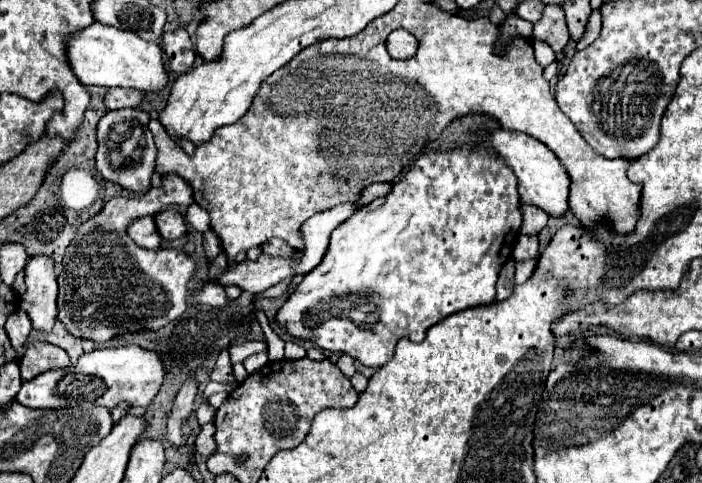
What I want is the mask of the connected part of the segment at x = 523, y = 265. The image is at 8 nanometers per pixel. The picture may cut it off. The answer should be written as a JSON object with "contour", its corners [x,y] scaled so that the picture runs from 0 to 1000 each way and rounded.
{"contour":[[[745,538],[745,542],[736,542],[734,547],[734,584],[742,588],[742,584],[751,584],[762,559],[762,538]]]}

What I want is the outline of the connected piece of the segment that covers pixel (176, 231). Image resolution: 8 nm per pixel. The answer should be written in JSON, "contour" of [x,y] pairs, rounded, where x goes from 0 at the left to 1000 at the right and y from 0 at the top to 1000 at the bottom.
{"contour":[[[232,435],[221,447],[224,460],[224,476],[232,489],[232,497],[249,497],[264,489],[266,480],[266,464],[264,464],[264,447],[252,435]]]}

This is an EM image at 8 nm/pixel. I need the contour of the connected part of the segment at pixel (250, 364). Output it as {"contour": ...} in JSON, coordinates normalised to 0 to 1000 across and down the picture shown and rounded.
{"contour":[[[369,729],[369,733],[358,733],[358,737],[346,749],[346,758],[349,758],[352,774],[360,774],[360,770],[366,770],[369,762],[375,762],[375,754],[380,754],[380,749],[383,749],[380,729]]]}

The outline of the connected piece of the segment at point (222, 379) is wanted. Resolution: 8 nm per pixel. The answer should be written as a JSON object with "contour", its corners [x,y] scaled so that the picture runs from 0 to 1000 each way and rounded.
{"contour":[[[319,720],[309,741],[308,756],[301,772],[301,787],[312,793],[335,791],[339,797],[330,770],[330,754],[326,741],[325,720]]]}

